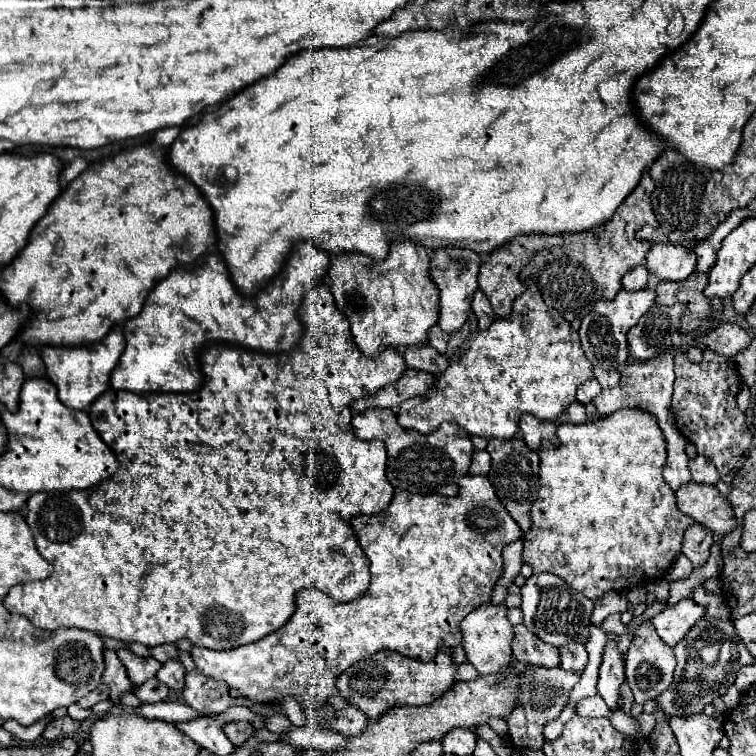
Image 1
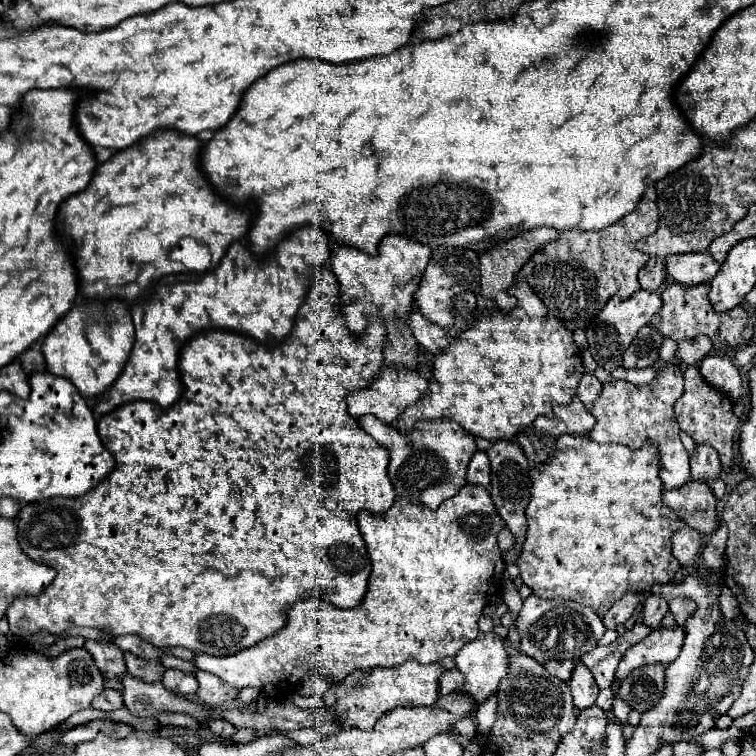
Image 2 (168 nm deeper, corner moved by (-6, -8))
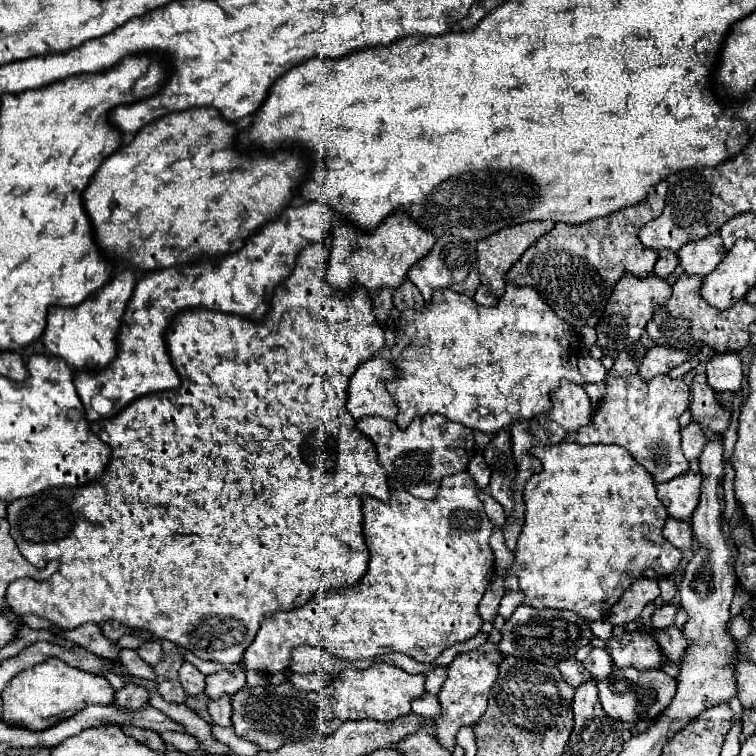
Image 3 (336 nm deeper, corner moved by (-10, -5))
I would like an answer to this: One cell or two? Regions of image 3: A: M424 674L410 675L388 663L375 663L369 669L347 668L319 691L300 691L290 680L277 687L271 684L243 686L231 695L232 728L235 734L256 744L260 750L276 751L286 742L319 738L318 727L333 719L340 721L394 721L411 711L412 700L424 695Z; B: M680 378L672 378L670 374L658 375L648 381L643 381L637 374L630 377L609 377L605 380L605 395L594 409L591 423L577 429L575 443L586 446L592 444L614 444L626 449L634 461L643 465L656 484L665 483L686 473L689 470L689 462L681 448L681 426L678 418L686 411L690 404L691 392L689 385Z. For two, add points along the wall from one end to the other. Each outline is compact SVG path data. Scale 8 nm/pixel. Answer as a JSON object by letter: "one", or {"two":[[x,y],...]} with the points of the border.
{"A":"one","B":"one"}

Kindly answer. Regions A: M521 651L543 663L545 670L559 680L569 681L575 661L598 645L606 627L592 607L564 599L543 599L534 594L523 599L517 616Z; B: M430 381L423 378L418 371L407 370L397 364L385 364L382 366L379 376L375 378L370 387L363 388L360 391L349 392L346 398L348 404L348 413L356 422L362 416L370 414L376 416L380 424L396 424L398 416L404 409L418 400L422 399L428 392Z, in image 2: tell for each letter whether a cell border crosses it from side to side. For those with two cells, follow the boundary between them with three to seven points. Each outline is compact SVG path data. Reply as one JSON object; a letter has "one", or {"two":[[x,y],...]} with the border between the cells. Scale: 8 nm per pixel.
{"A":{"two":[[574,661],[568,658],[550,658],[543,663]]},"B":"one"}

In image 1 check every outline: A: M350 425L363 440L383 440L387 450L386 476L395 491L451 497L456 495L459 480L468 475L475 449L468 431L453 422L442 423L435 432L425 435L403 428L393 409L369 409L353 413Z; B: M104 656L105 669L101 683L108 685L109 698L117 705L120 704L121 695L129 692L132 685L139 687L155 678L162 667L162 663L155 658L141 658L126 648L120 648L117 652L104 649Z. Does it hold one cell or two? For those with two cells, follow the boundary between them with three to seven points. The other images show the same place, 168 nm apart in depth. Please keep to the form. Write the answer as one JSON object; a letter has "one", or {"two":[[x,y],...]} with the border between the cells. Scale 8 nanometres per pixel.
{"A":"one","B":{"two":[[117,652],[116,655],[125,668],[126,675],[132,684]]}}

